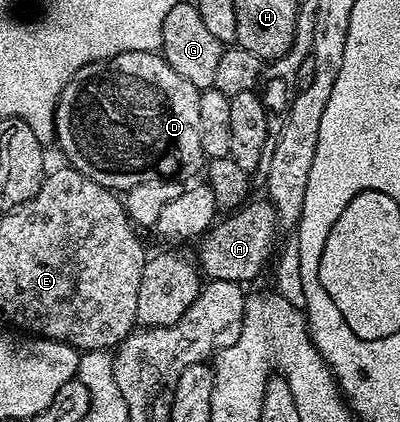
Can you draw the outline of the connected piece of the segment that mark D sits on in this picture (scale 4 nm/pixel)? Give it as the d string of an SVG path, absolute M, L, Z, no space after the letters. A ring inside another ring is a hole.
M128 51L115 57L109 57L107 61L91 61L89 65L76 71L76 75L72 75L72 79L66 84L58 100L58 106L54 112L54 135L56 145L62 148L63 155L70 160L67 161L69 168L80 171L88 179L100 183L105 189L115 191L125 191L136 187L136 183L148 183L152 179L160 179L161 177L187 179L186 177L194 177L197 173L199 176L208 161L204 147L200 143L200 90L192 83L188 83L188 79L184 79L184 75L176 75L176 71L172 71L166 58L158 51L152 53Z

